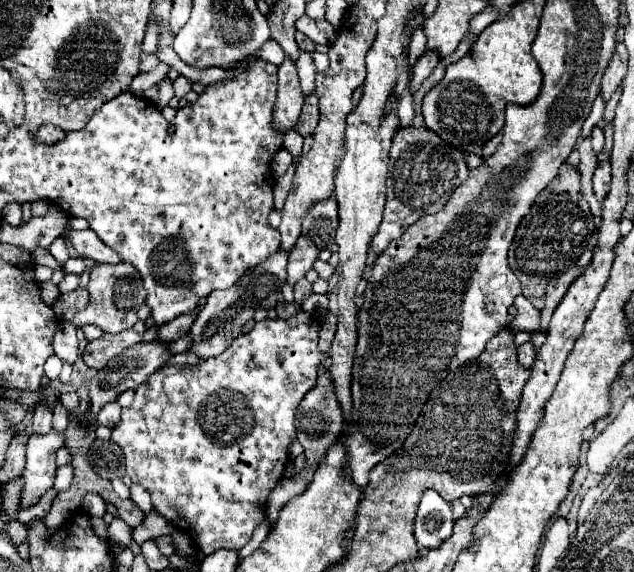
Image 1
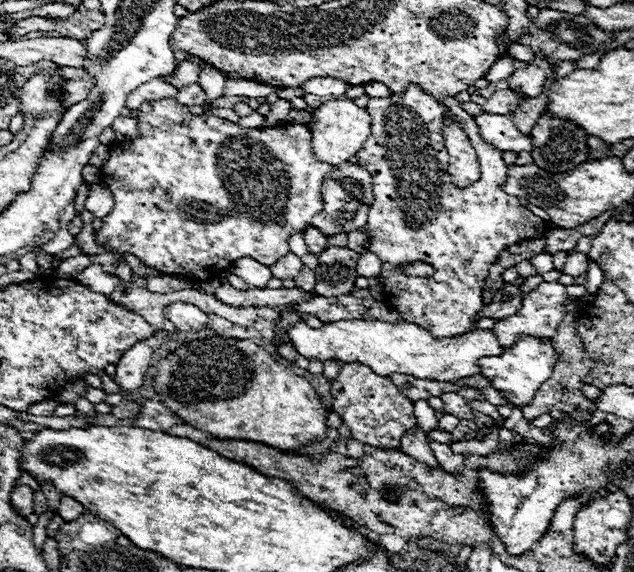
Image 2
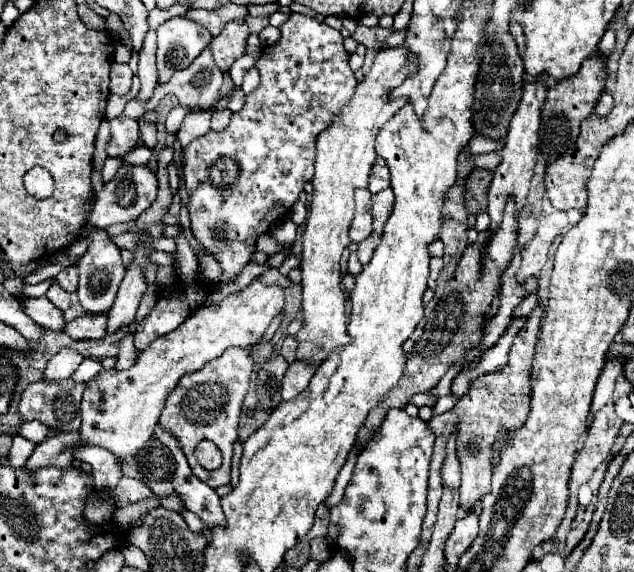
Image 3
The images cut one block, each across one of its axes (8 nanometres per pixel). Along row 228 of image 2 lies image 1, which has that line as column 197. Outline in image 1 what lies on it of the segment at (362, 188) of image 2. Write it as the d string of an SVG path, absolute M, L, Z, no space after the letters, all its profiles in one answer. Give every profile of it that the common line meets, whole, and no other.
M276 250L266 262L262 262L262 266L256 266L254 270L248 270L246 274L242 274L242 278L238 278L238 282L234 282L234 286L230 286L226 290L214 290L208 296L206 304L202 306L200 316L196 318L196 322L190 330L190 334L194 338L194 344L190 350L194 350L200 360L218 356L232 344L232 340L240 334L242 326L254 316L254 312L258 308L262 308L262 310L274 308L280 298L282 282L286 282L286 264L288 264L288 252Z

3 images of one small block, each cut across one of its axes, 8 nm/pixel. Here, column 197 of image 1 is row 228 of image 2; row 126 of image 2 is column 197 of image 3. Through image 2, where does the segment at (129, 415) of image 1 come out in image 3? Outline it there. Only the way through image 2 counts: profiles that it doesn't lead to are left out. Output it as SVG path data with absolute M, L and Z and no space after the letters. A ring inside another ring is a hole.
M234 348L226 350L220 358L206 364L202 370L186 374L182 382L174 388L174 392L166 398L164 410L160 414L160 426L166 432L172 432L178 442L182 444L182 450L188 458L188 464L198 480L208 484L210 488L218 488L224 484L230 484L230 460L232 460L232 446L238 440L238 418L242 412L242 402L248 392L248 382L252 374L252 356L248 348ZM200 440L212 440L220 452L222 452L222 466L218 470L204 470L196 458L194 448Z

